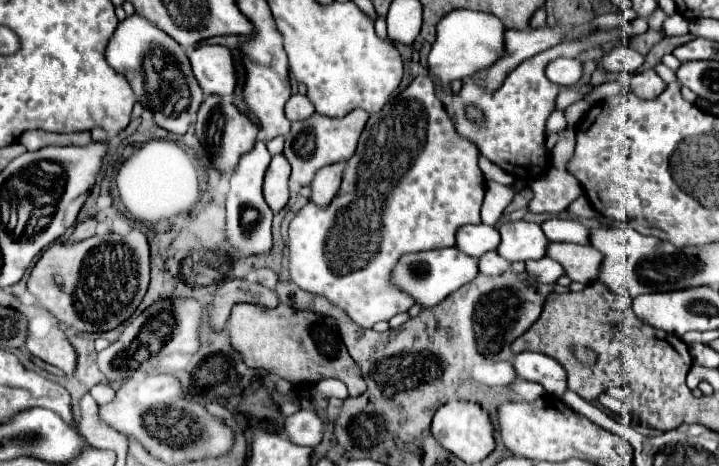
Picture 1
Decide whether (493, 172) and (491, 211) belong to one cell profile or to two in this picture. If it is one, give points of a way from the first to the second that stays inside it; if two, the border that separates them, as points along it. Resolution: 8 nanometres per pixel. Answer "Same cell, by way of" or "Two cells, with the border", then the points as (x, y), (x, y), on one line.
Two cells, with the border (486, 180), (493, 180), (494, 182), (498, 182), (498, 184), (502, 184), (502, 186), (510, 186), (515, 184)

